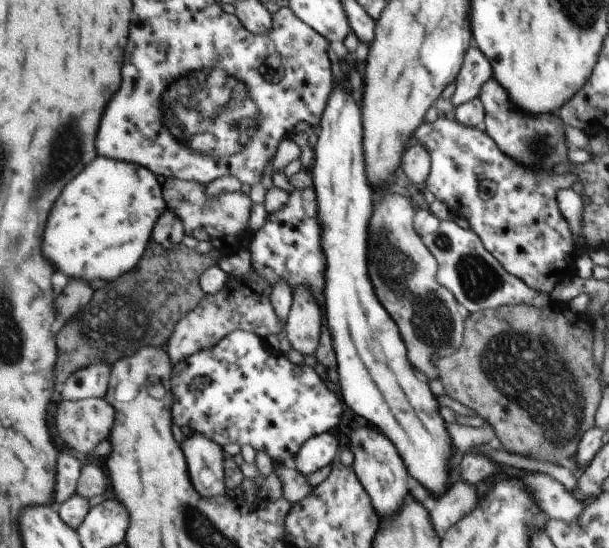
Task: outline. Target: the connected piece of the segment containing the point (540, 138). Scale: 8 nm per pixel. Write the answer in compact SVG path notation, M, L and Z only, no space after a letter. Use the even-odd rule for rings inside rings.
M494 78L489 79L481 87L478 99L484 106L486 133L507 157L533 171L553 173L573 169L573 164L567 155L569 144L566 142L565 126L555 114L531 117L515 111L511 99L507 99L505 87L502 87Z

